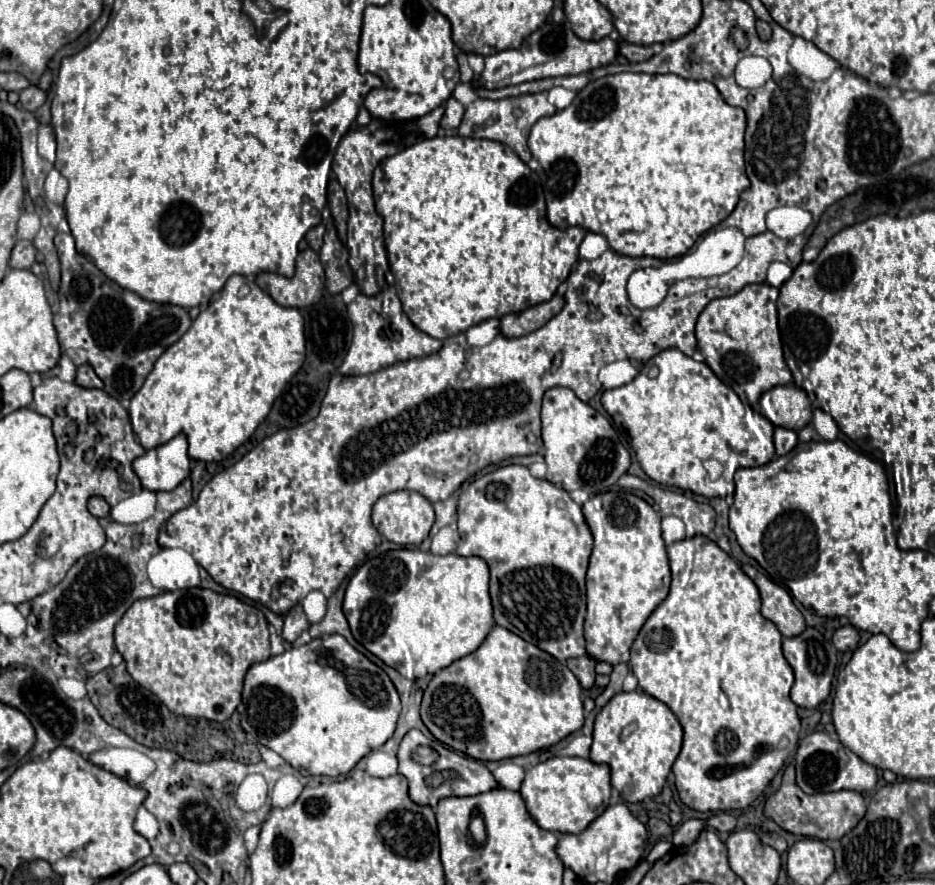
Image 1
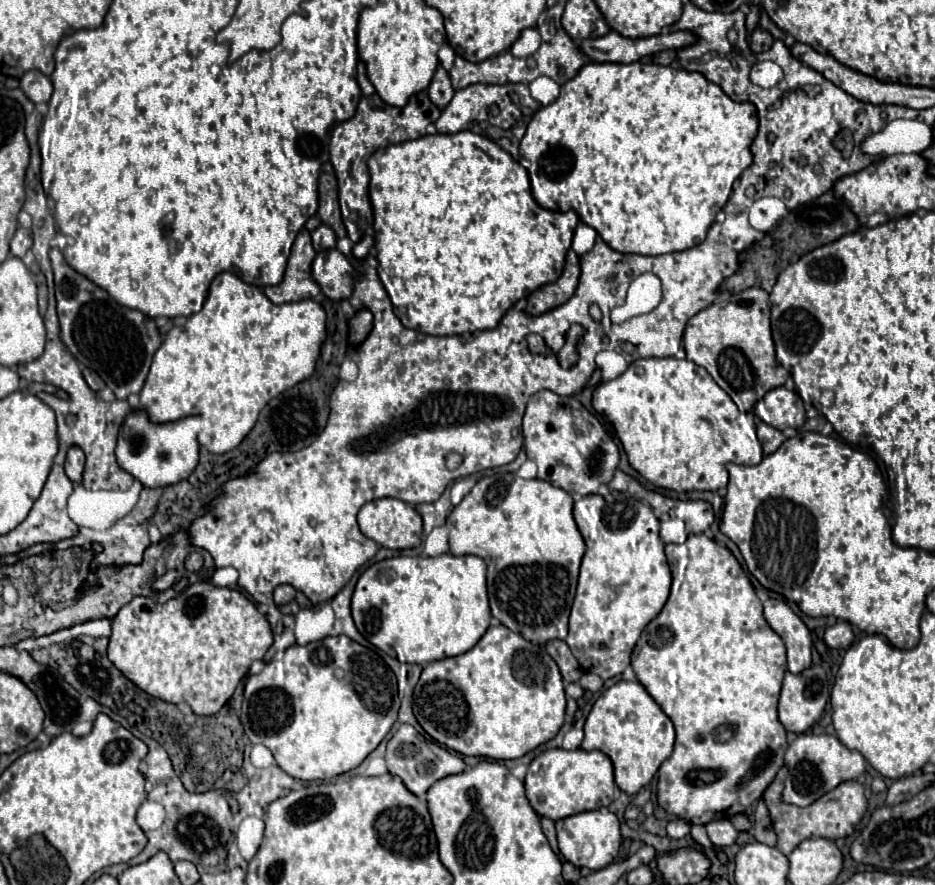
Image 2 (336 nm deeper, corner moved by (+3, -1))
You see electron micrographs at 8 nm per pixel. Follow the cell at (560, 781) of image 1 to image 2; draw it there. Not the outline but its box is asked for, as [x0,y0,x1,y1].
[526,749,614,821]

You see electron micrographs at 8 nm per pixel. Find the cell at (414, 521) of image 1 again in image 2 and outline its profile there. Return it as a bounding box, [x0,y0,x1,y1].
[358,499,422,549]

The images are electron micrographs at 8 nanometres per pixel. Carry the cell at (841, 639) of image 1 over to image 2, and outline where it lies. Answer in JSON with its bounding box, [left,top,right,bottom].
[824,621,854,649]

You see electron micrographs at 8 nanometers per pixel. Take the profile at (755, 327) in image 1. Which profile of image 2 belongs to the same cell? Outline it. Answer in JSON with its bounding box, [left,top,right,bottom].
[684,287,790,411]

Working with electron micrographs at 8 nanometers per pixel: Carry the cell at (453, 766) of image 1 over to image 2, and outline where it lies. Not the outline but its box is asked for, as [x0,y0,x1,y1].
[386,725,466,802]

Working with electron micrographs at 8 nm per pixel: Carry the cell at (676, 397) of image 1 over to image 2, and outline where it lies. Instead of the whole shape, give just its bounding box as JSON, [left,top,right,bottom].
[592,359,764,491]

